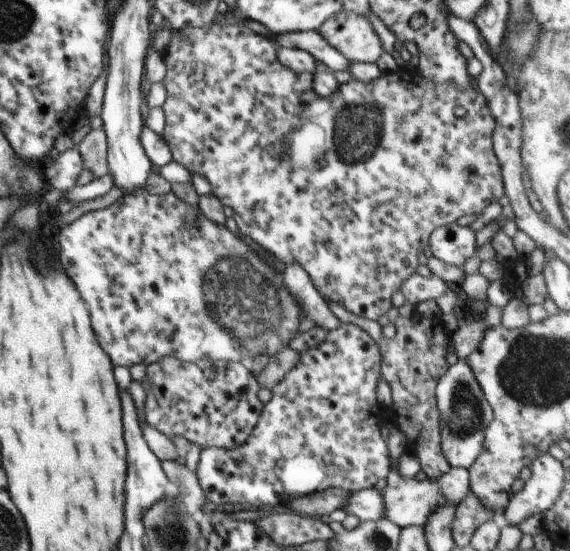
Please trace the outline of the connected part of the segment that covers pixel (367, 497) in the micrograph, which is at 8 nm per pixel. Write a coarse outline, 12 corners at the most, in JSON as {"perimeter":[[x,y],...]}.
{"perimeter":[[369,488],[350,493],[347,514],[361,522],[384,517],[383,496]]}

